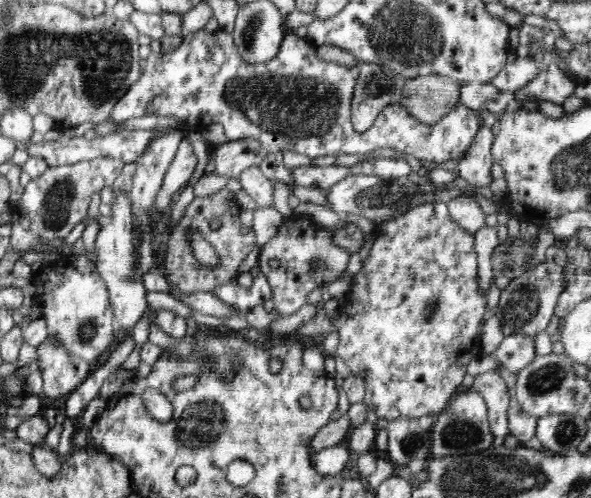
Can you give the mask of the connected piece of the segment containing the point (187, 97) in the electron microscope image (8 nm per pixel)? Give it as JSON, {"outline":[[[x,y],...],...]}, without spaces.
{"outline":[[[219,27],[217,31],[209,33],[206,29],[198,30],[198,32],[192,32],[186,36],[183,36],[183,41],[178,45],[178,48],[170,53],[151,53],[150,56],[146,59],[146,68],[140,76],[140,79],[130,86],[130,89],[120,98],[120,101],[114,106],[114,109],[111,111],[112,121],[114,123],[126,123],[128,120],[147,118],[151,115],[156,116],[165,116],[165,117],[174,117],[180,119],[180,125],[183,125],[187,129],[201,130],[203,127],[208,126],[210,123],[217,123],[222,125],[224,128],[226,137],[228,141],[238,141],[246,138],[254,138],[262,147],[268,151],[277,151],[278,152],[288,152],[288,150],[294,150],[298,154],[304,154],[308,158],[320,158],[320,156],[337,156],[340,154],[370,154],[374,150],[380,150],[380,148],[392,148],[396,152],[401,152],[404,154],[412,154],[418,158],[418,160],[430,160],[432,162],[446,162],[450,158],[458,159],[463,152],[466,152],[466,149],[472,145],[475,135],[478,131],[481,130],[482,118],[474,110],[458,104],[455,109],[445,116],[434,125],[423,124],[415,119],[414,116],[411,116],[400,103],[394,105],[386,106],[379,113],[377,121],[369,130],[365,132],[358,133],[352,124],[352,103],[354,96],[357,95],[357,82],[358,82],[358,71],[357,67],[353,68],[334,68],[332,64],[326,64],[326,62],[320,62],[318,56],[316,56],[316,48],[304,40],[304,38],[298,38],[294,34],[284,34],[284,42],[281,42],[278,55],[272,60],[267,61],[266,63],[248,63],[240,57],[238,49],[236,48],[235,42],[233,41],[232,33],[228,32],[226,28]]]}

